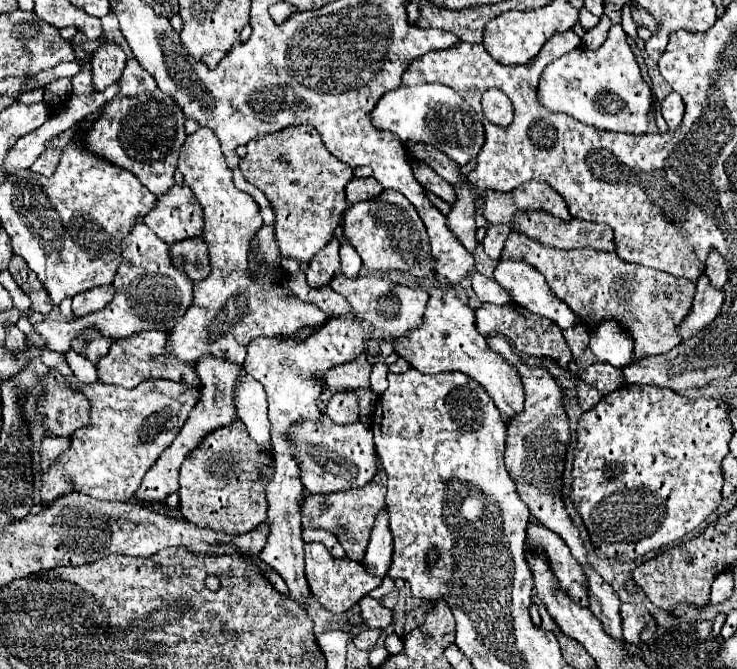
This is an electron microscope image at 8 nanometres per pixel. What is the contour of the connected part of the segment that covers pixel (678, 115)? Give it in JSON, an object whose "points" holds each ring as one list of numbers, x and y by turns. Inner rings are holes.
{"points":[[671,92,663,102,661,102,661,116,665,118,669,130,675,130,685,114,685,104,677,92]]}

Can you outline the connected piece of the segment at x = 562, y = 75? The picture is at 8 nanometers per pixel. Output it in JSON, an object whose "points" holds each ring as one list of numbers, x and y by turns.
{"points":[[615,24,601,48,587,50,579,46,559,60,553,60,541,74,537,102,551,112,573,116,575,120,599,130,645,134,653,96,647,82,641,78,639,64,625,40,621,24]]}

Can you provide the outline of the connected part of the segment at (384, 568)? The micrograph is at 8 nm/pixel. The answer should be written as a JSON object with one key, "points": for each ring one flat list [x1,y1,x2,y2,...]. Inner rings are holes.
{"points":[[383,510,375,520,375,528,371,532,371,540,363,558,363,566,367,574,383,578,389,572,391,556,393,556,393,536,389,530,387,510]]}

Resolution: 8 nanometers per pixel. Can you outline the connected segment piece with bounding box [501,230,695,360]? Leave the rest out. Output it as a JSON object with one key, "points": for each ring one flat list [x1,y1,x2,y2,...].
{"points":[[513,230,501,252,501,260,523,260,537,268,555,296,569,304,587,328,597,326,601,320,615,318,635,338,635,358,665,354,679,344,675,334,679,322,687,316,695,296,695,284,685,278,675,278,655,268,629,264,619,260,613,252,583,250,557,250,541,242,533,242,521,232]]}

